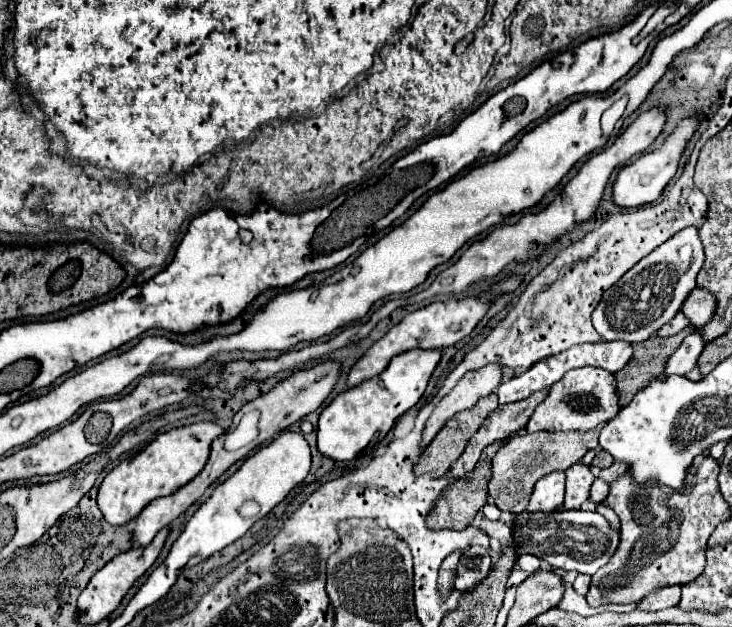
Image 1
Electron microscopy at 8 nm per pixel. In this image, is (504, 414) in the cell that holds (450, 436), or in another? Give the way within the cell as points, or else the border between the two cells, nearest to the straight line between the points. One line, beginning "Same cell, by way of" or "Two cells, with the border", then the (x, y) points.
Two cells, with the border (449, 472), (451, 465), (463, 454), (469, 439), (477, 433), (483, 421), (500, 404)

